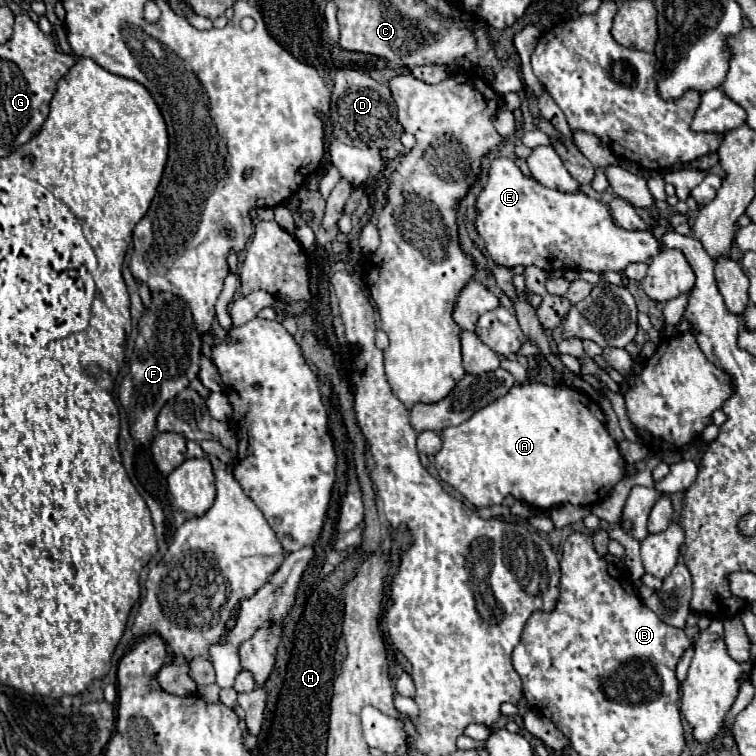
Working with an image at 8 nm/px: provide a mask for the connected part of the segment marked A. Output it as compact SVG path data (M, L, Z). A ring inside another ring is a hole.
M516 384L504 398L488 404L470 420L446 428L442 438L444 444L436 454L436 470L444 482L454 486L474 506L500 504L510 494L540 510L564 502L590 506L604 500L624 478L624 460L616 440L608 434L602 408L586 394L566 386Z

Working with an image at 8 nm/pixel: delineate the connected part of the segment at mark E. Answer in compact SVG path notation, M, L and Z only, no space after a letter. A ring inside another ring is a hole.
M496 158L490 166L488 184L476 200L480 212L476 230L486 242L486 250L500 266L516 268L536 264L542 270L580 268L602 272L622 272L632 262L648 262L660 252L660 242L650 230L628 232L612 222L604 204L584 192L564 194L526 178L512 158Z

